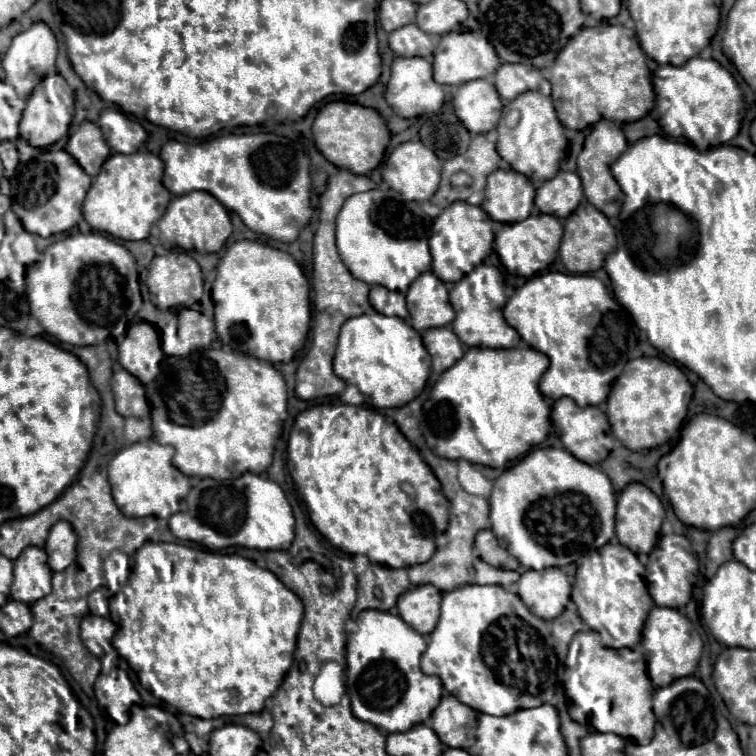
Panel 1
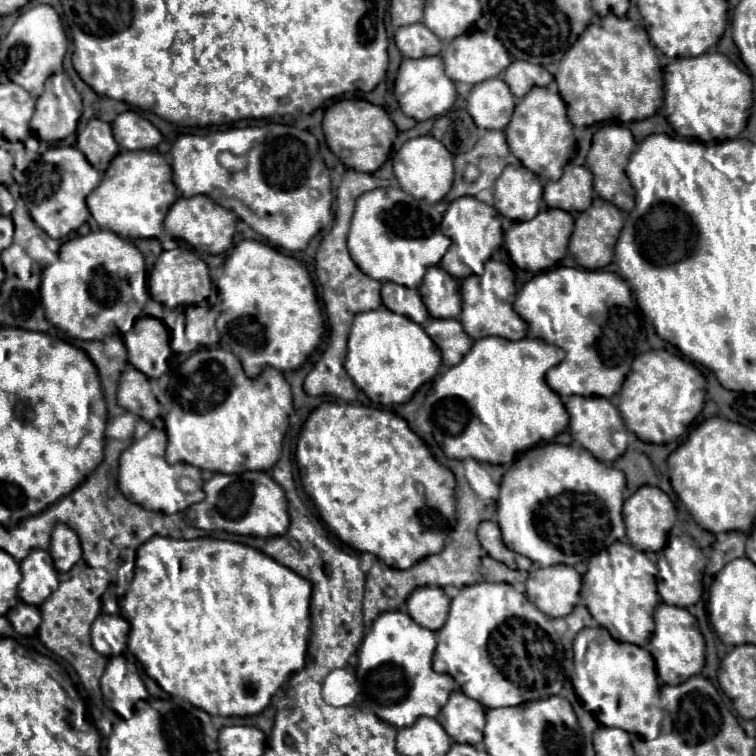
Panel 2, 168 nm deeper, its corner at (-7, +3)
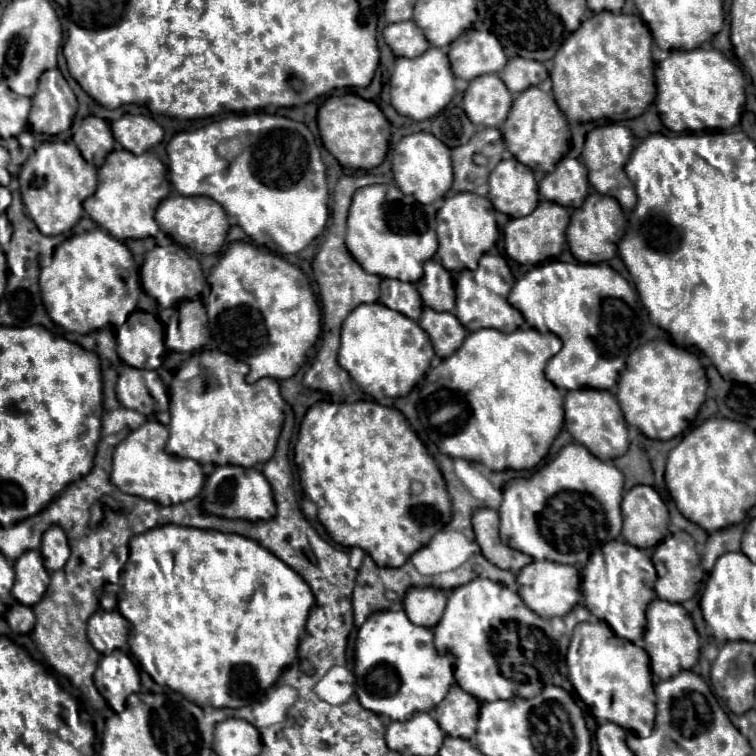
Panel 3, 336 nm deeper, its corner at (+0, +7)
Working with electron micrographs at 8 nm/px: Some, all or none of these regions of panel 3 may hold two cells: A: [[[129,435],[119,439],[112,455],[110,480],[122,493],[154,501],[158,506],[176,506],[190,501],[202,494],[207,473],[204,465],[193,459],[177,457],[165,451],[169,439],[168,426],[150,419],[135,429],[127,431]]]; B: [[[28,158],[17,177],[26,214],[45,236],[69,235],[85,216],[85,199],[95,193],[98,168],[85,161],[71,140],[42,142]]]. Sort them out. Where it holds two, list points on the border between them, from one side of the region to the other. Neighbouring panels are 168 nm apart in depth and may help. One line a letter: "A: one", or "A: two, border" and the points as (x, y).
A: one
B: one

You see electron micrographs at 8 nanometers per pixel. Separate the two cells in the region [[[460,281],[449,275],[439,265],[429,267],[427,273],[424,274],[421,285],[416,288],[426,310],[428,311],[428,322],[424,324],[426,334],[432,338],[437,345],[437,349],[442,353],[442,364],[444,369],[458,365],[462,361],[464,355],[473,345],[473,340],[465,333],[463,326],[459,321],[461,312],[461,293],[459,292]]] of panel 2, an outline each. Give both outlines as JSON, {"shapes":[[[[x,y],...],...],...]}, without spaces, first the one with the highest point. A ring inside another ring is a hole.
{"shapes":[[[[439,265],[429,267],[421,285],[416,288],[429,318],[458,319],[461,312],[460,281]]],[[[431,318],[424,324],[424,328],[442,353],[444,369],[458,365],[474,342],[465,333],[459,319]]]]}

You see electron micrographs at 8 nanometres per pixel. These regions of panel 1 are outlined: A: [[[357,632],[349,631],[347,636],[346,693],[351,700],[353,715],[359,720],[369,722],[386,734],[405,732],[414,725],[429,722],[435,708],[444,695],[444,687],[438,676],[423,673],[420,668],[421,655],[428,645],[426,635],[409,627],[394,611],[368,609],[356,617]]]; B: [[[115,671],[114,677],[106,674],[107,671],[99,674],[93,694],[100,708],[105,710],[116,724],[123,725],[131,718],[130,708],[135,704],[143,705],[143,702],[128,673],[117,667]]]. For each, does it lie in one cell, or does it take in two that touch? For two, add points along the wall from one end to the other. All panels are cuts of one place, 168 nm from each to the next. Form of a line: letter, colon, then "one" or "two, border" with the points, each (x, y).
A: one
B: one

